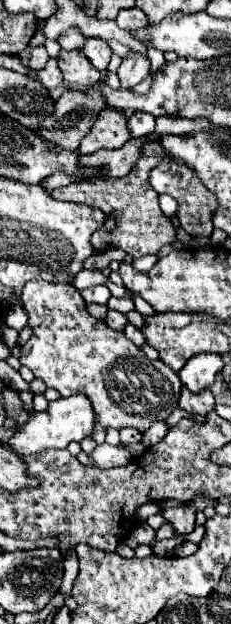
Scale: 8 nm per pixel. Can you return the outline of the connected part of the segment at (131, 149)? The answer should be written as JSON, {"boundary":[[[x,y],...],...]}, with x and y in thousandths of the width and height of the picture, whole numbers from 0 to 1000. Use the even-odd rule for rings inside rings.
{"boundary":[[[688,215],[671,221],[610,218],[584,224],[550,224],[506,240],[429,240],[394,250],[342,250],[342,253],[359,256],[359,263],[446,263],[446,269],[463,269],[463,285],[524,285],[567,276],[567,269],[610,253],[610,237],[645,228],[688,231],[697,218]]]}

